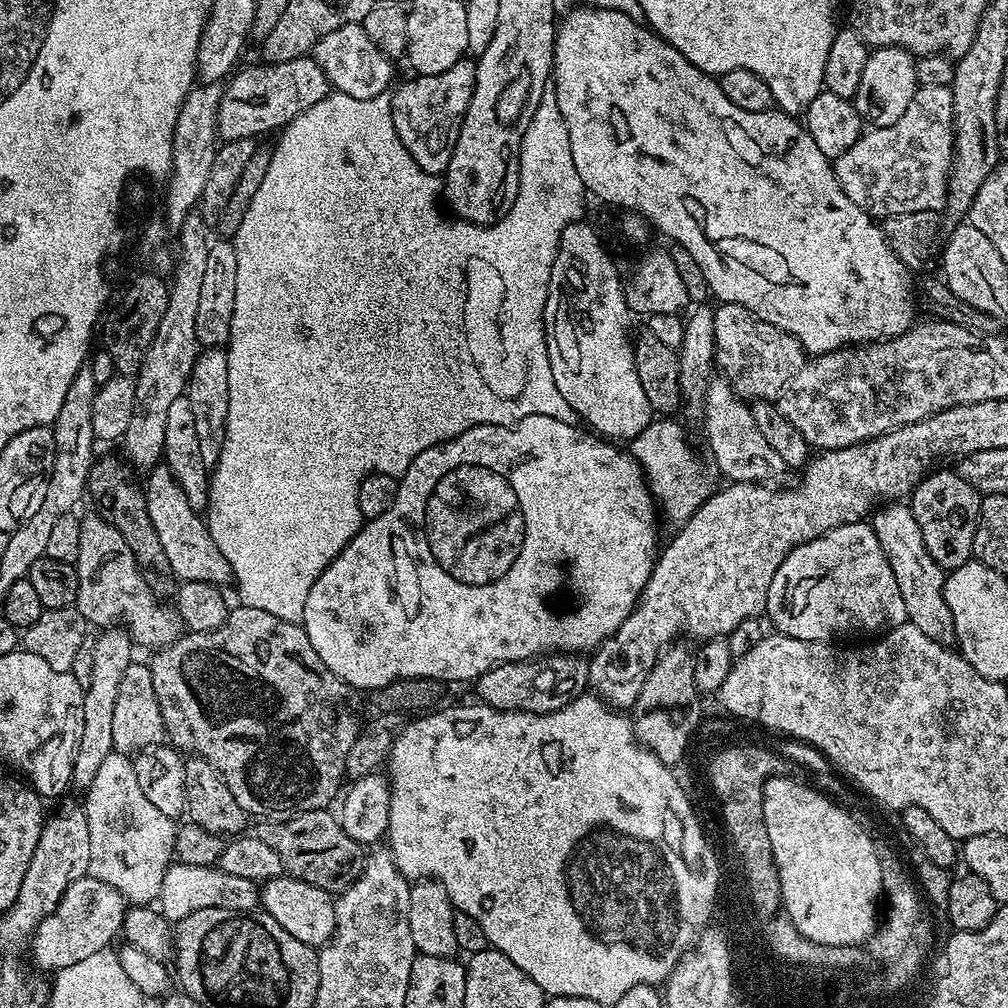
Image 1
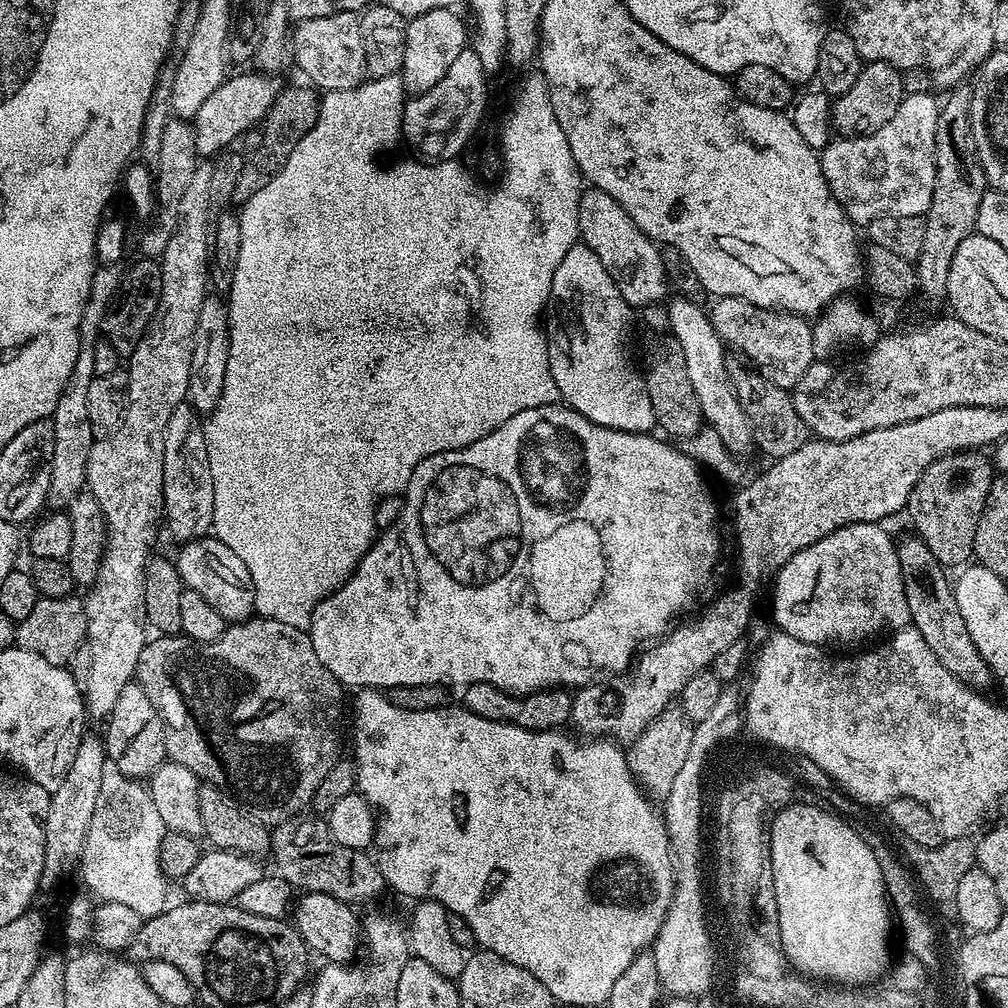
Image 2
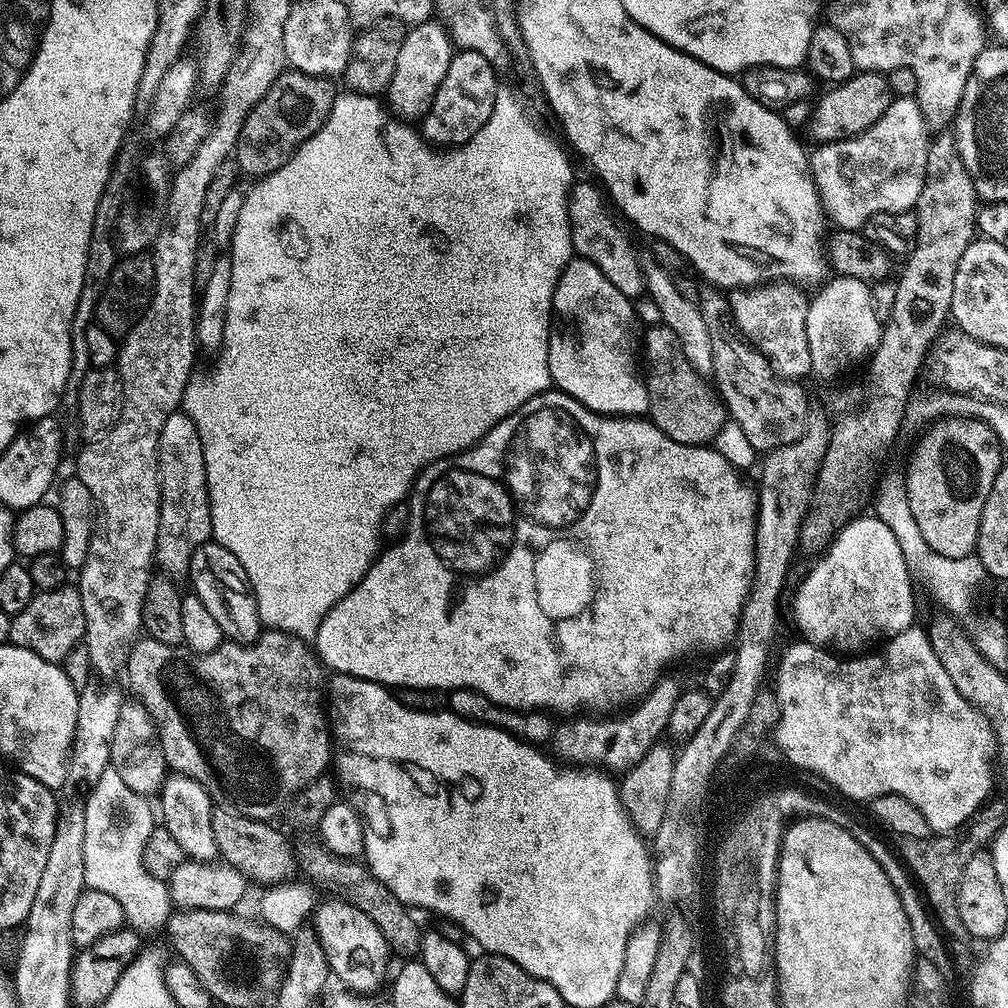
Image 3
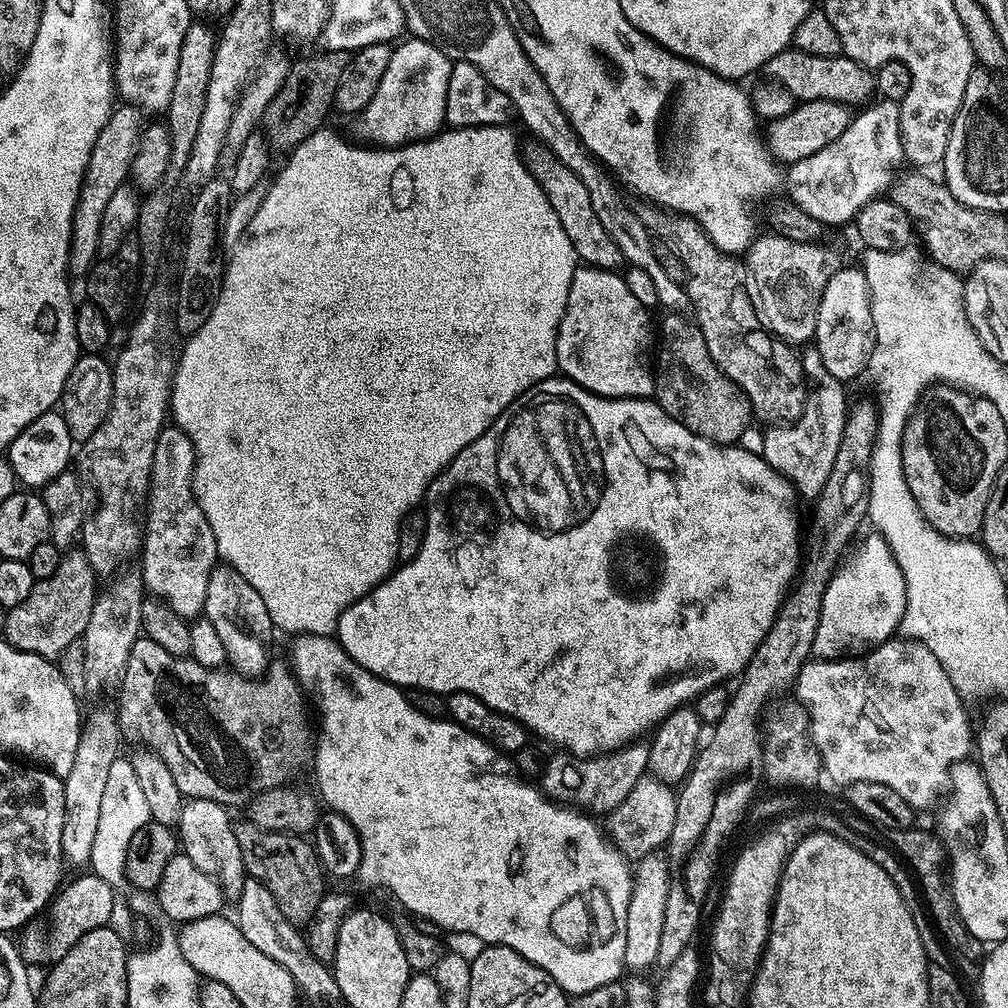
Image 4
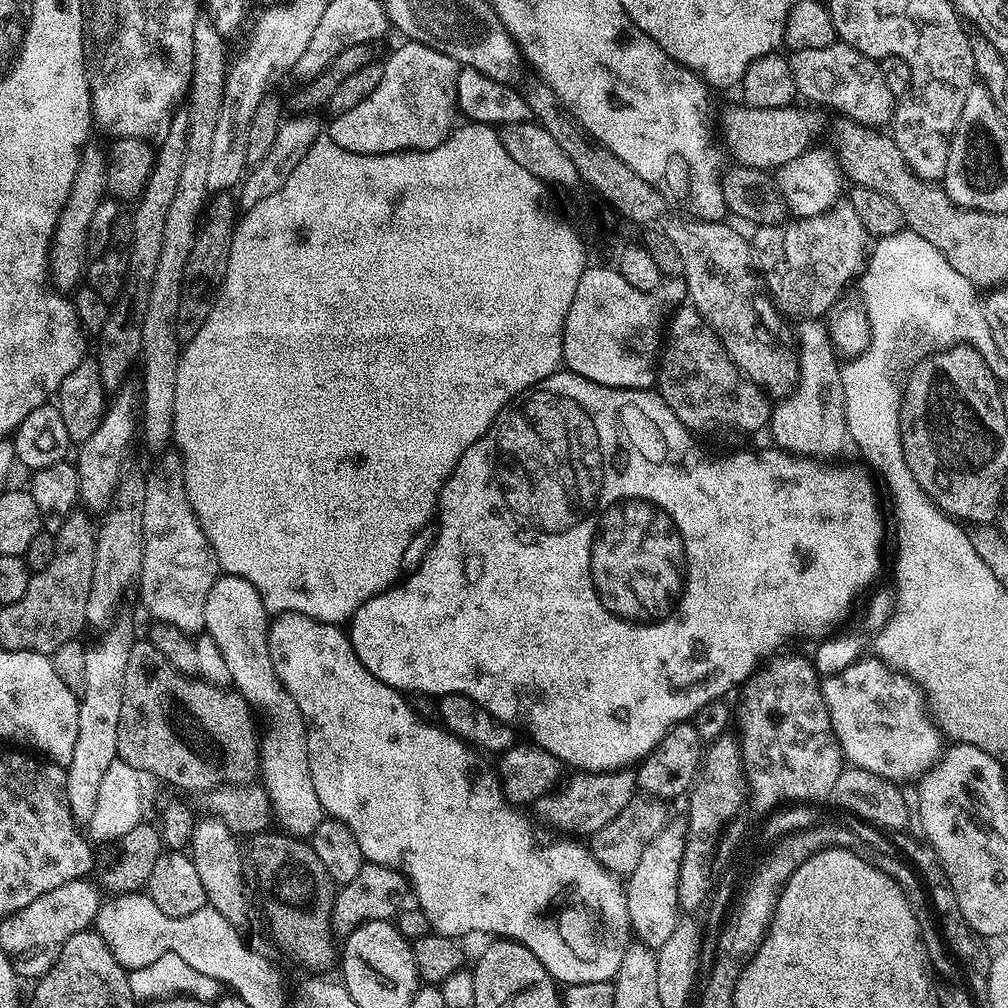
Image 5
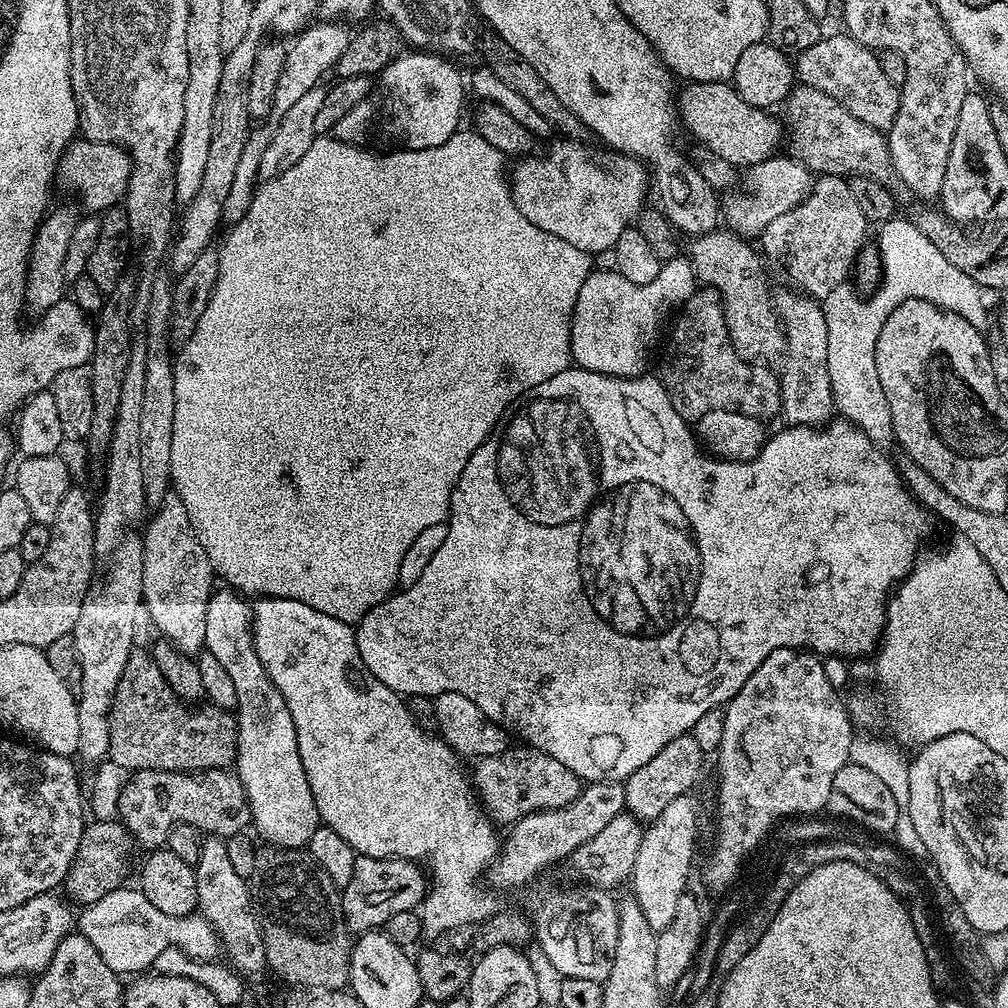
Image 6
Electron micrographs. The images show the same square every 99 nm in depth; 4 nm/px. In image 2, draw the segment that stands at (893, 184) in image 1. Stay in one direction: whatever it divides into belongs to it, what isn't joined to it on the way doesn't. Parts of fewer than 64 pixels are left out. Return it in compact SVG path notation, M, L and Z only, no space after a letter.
M931 91L920 94L910 94L908 96L905 95L904 100L898 106L898 110L894 113L894 118L890 118L890 122L886 122L886 126L880 127L879 130L874 130L874 134L870 134L869 136L850 136L847 138L833 139L819 153L822 174L834 194L834 198L842 206L844 215L850 217L853 224L866 226L874 218L885 216L886 214L894 214L895 216L923 216L924 213L929 210L930 198L934 198L934 174L938 170L938 164L936 164L936 161L938 161L936 152L936 131L938 130L940 104L933 96Z

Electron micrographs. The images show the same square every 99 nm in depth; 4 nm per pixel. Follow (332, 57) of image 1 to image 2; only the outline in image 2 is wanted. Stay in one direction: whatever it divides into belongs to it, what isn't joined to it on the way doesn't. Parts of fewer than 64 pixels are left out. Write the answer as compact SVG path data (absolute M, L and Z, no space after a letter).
M339 12L299 21L290 36L290 56L308 75L307 83L317 89L333 92L355 88L366 76L359 15Z

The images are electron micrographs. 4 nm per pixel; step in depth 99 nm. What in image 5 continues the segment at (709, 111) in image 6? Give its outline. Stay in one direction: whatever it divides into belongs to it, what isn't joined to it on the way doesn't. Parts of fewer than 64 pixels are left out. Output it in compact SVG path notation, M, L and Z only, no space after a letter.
M789 106L774 110L739 107L728 116L728 144L726 143L731 157L733 154L736 158L734 160L737 165L778 170L786 162L794 162L794 158L813 147L819 141L816 139L824 132L825 113L812 106Z

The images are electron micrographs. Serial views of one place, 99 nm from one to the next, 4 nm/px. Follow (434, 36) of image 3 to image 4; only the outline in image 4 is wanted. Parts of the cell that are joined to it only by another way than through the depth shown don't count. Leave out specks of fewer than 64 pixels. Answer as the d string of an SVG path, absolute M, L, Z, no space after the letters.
M408 38L397 43L382 83L362 113L360 128L372 139L369 141L376 146L399 146L437 135L445 127L446 86L450 86L452 66L453 61L430 42Z

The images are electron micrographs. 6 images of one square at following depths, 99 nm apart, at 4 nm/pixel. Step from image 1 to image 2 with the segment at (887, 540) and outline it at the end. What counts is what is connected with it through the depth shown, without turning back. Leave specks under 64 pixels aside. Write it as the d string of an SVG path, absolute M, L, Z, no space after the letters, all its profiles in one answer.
M909 534L904 541L896 544L898 554L898 566L902 570L902 586L906 590L906 602L910 606L911 627L926 638L926 646L934 650L934 658L954 674L954 678L961 680L964 685L977 690L988 690L994 682L994 675L990 666L974 646L970 638L970 632L966 630L965 619L958 610L958 602L955 601L953 581L946 573L945 565L930 554L930 546L922 542L922 538L915 534Z

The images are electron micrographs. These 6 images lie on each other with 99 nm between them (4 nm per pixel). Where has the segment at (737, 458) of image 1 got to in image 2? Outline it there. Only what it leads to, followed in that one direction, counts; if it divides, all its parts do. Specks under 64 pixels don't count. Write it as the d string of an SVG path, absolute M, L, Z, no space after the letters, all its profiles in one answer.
M677 295L676 300L667 301L670 314L668 332L682 346L686 374L690 378L690 386L698 398L700 412L704 416L704 424L718 430L718 436L726 446L737 456L747 457L748 451L753 451L752 421L746 410L742 410L742 402L738 402L738 394L732 385L732 377L728 375L728 361L724 356L726 345L714 330L712 317L701 305L687 300L685 296Z

